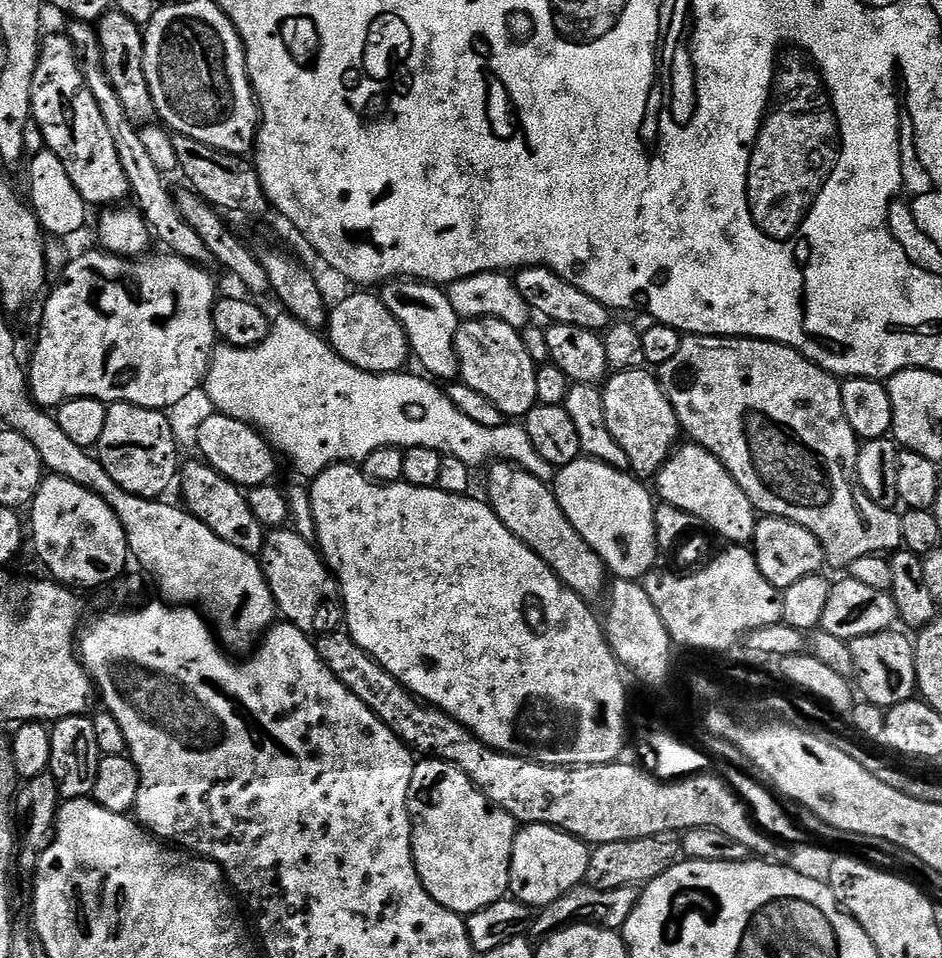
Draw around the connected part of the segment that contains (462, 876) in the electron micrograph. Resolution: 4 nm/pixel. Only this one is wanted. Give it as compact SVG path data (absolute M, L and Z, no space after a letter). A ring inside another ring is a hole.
M417 759L410 778L408 813L412 819L414 866L418 870L418 878L422 878L422 886L426 886L426 894L430 894L438 906L446 906L446 910L467 918L509 895L510 858L518 821L506 814L506 810L492 804L490 798L486 798L486 794L478 790L478 786L474 786L474 782L470 782L462 770L458 770L458 766L445 760Z

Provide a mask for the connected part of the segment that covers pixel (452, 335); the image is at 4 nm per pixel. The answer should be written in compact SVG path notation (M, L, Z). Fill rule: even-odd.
M397 278L383 285L382 299L384 305L394 314L394 318L402 322L411 355L425 368L423 371L429 377L432 375L444 380L440 382L455 381L460 375L456 353L456 331L462 321L454 306L450 306L447 291L435 284L425 284L423 280Z

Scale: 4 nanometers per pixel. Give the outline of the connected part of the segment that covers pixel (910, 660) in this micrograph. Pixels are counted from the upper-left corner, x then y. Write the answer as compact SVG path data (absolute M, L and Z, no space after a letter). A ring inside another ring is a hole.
M897 630L866 634L850 642L854 654L854 684L865 701L885 710L913 699L916 686L916 645Z

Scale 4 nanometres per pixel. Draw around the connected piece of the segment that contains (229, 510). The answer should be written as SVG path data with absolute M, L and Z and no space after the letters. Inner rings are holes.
M195 459L185 468L183 465L178 472L178 489L184 495L183 507L197 516L203 524L210 526L210 530L214 530L214 534L218 534L222 542L230 542L230 546L238 546L238 550L259 553L264 547L266 530L260 525L258 518L254 518L247 495L236 484L222 478L222 474L215 472L203 459Z

